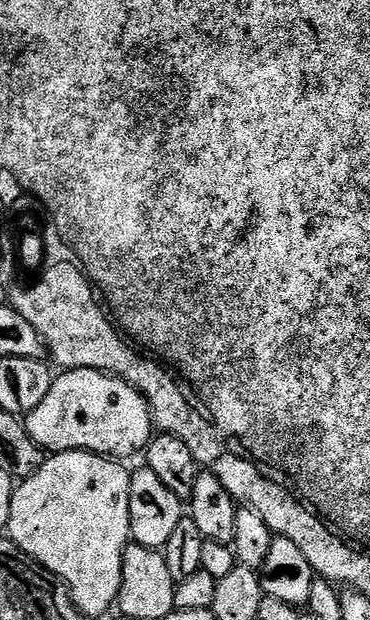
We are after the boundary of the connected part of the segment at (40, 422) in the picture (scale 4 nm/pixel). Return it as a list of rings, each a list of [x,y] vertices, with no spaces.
[[[69,369],[62,373],[65,373],[62,377],[61,374],[54,376],[51,391],[47,391],[43,403],[39,403],[39,407],[35,407],[35,411],[31,411],[24,418],[27,431],[31,435],[31,439],[35,439],[35,443],[39,443],[41,448],[50,454],[84,451],[86,453],[100,453],[102,457],[110,459],[126,459],[125,457],[131,456],[132,453],[140,454],[144,450],[145,446],[149,444],[151,438],[154,436],[155,426],[153,415],[149,411],[148,401],[146,401],[145,396],[134,385],[130,385],[122,377],[115,377],[111,373],[100,373],[98,369]]]

